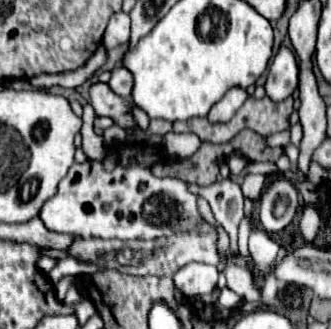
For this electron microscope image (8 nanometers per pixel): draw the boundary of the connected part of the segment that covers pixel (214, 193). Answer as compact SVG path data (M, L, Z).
M231 179L215 181L213 185L201 189L196 184L189 183L188 190L201 195L209 201L211 211L215 215L215 221L225 229L230 239L230 250L238 252L238 228L243 219L243 193L237 183Z

